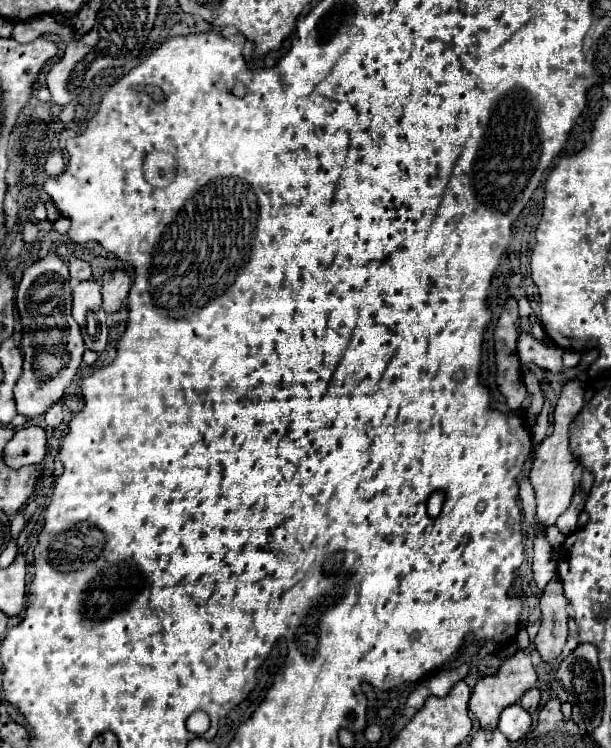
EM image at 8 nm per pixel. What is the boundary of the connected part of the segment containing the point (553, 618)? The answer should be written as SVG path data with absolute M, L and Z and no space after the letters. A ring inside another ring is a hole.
M552 578L540 598L542 626L540 626L538 636L534 638L534 646L544 662L550 662L556 656L560 656L564 642L568 638L566 604L568 600L564 598L562 582L558 578Z

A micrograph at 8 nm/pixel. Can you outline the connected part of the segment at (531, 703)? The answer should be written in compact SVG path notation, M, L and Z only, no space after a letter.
M530 688L530 690L522 696L520 706L522 706L526 712L534 714L534 712L538 710L538 706L540 706L540 690L538 690L538 688Z

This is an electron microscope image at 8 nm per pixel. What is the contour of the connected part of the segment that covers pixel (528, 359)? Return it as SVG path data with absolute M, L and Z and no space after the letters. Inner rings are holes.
M520 334L518 356L524 366L538 366L554 374L566 374L566 368L562 366L562 348L556 344L544 344L532 334Z

